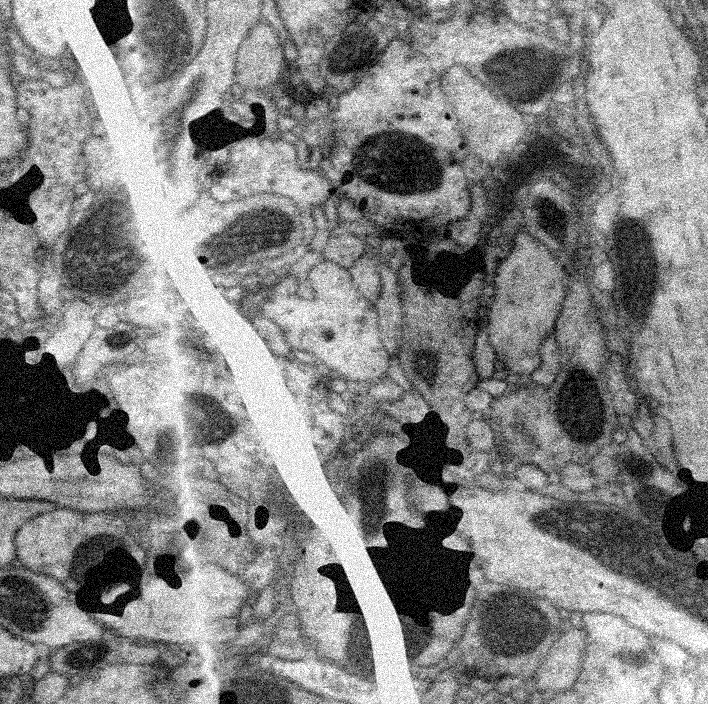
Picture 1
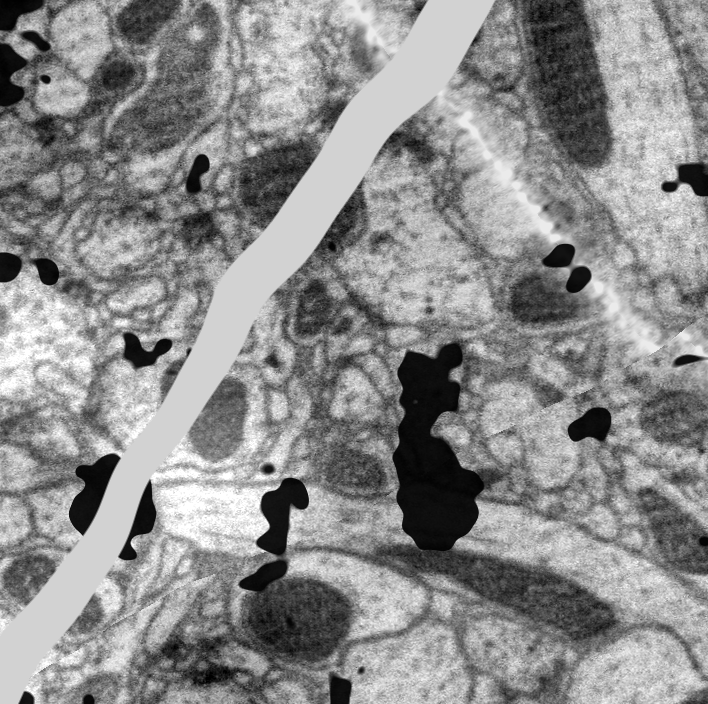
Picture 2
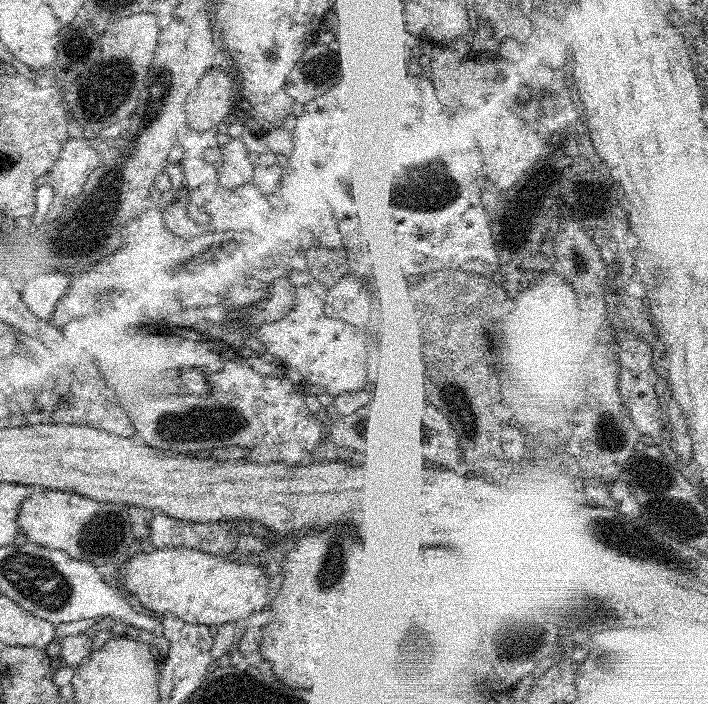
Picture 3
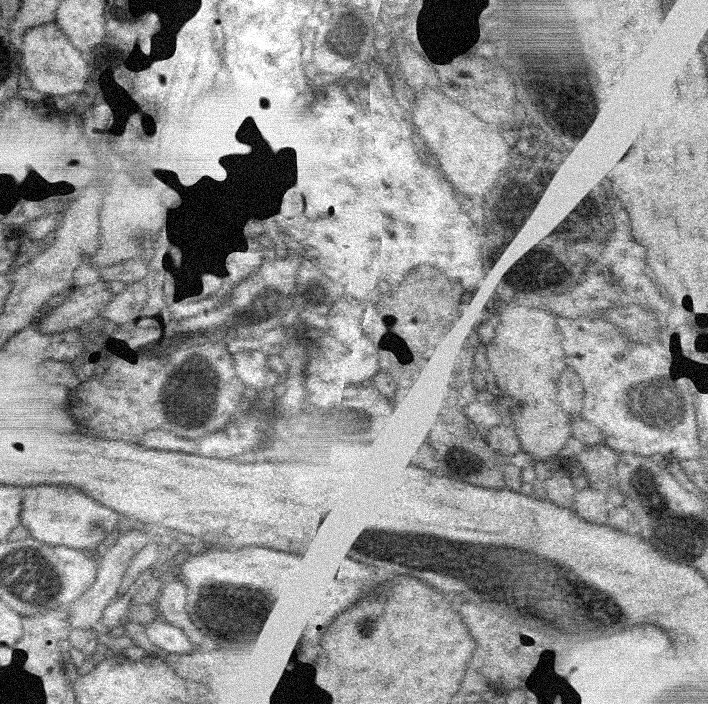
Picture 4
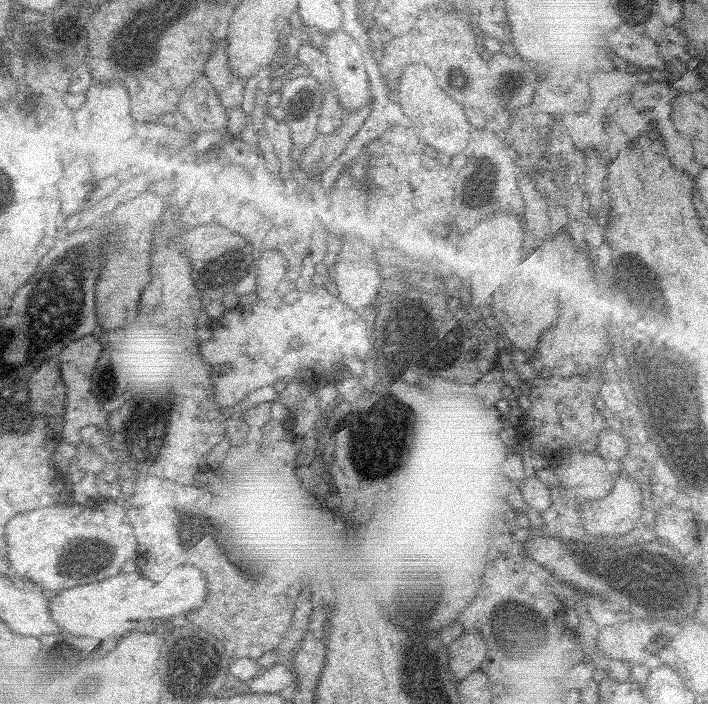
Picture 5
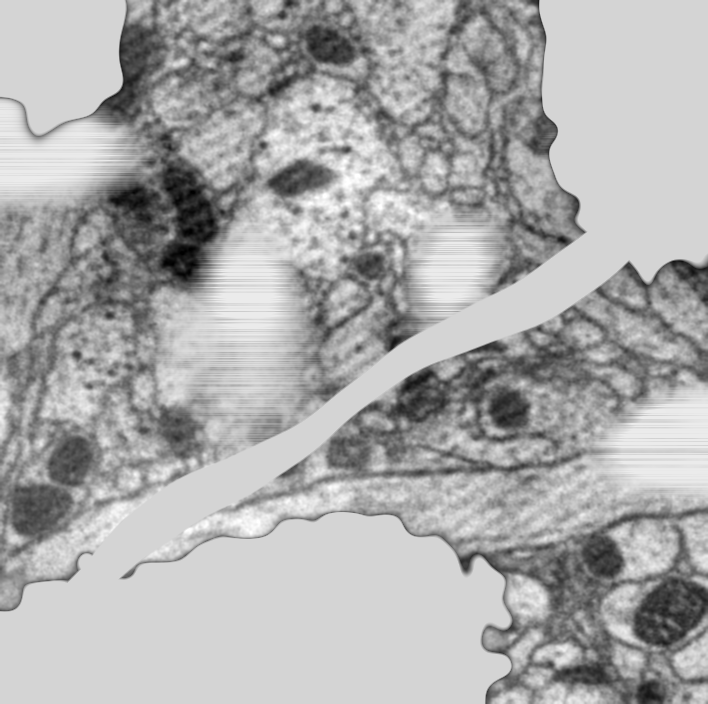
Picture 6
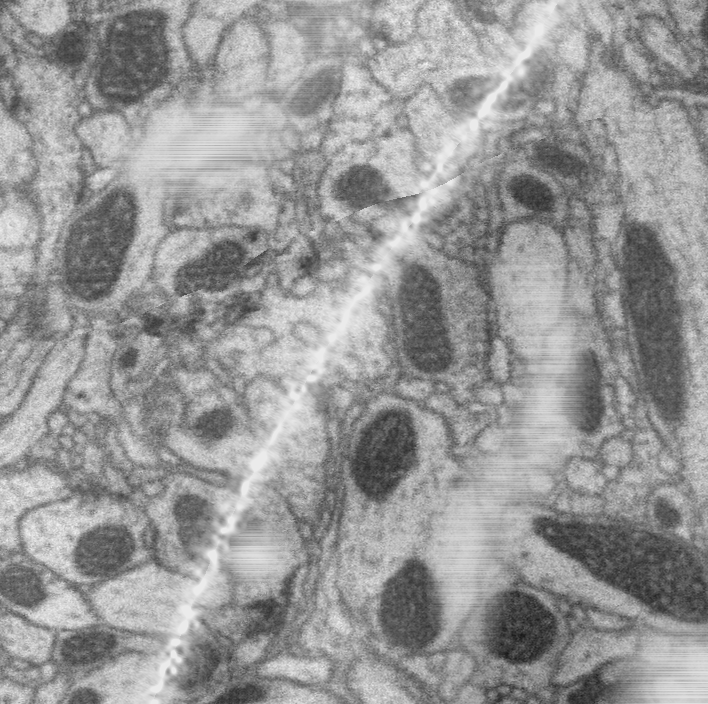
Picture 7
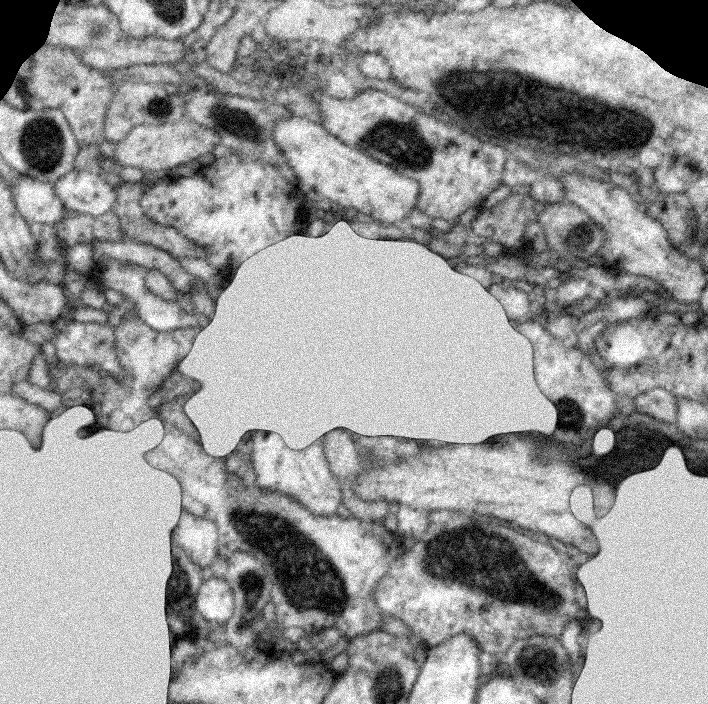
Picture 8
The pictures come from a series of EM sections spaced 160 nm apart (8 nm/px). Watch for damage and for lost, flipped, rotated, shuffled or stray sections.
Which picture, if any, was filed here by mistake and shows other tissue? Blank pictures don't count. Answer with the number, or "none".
none

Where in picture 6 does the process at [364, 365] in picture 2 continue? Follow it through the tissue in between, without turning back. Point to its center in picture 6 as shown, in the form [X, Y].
[344, 297]

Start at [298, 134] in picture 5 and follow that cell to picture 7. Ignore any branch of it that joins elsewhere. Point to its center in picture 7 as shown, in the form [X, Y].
[309, 103]

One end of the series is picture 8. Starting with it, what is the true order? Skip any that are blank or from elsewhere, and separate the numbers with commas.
8, 5, 7, 1, 3, 6, 4, 2

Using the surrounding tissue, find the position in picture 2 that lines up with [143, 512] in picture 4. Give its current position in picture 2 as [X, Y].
[173, 539]

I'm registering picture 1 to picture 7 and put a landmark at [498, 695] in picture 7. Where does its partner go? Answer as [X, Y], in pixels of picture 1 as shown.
[498, 689]

